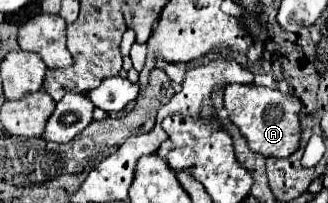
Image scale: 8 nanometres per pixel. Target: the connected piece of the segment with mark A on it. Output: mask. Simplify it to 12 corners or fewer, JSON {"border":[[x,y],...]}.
{"border":[[228,84],[224,108],[252,152],[286,158],[300,140],[300,100]]}

